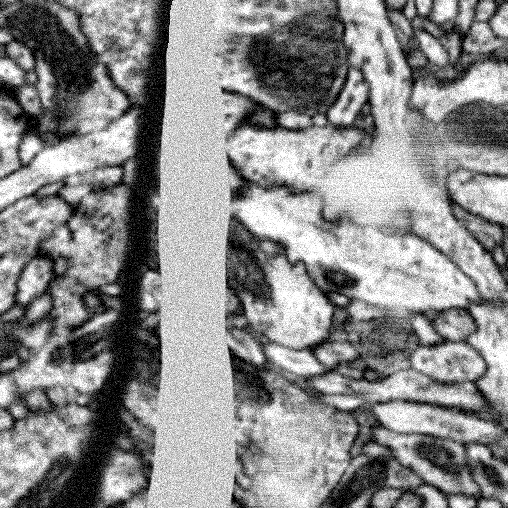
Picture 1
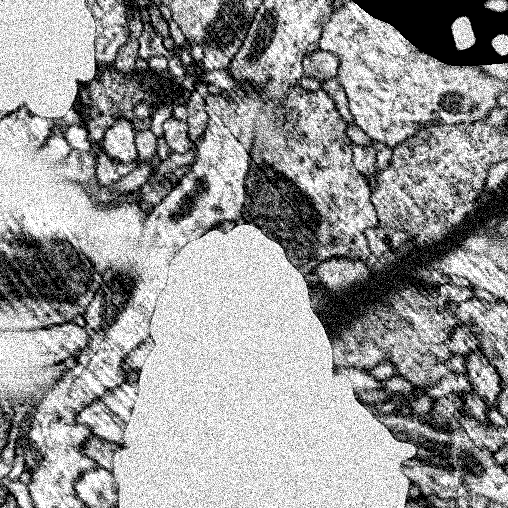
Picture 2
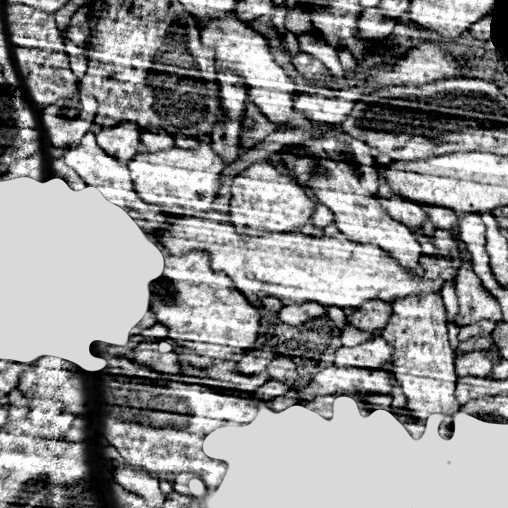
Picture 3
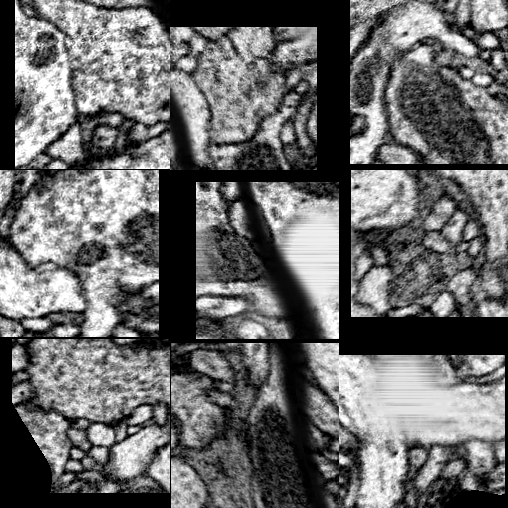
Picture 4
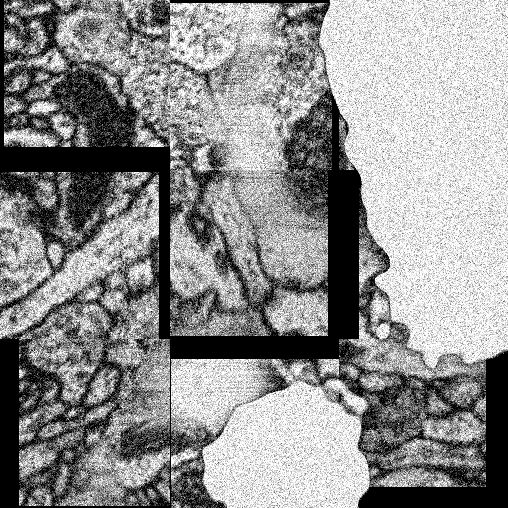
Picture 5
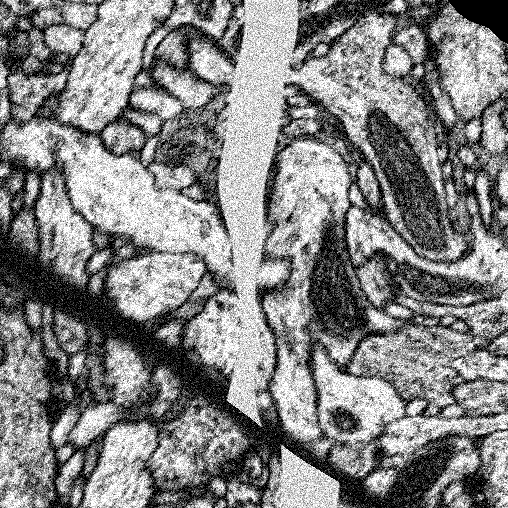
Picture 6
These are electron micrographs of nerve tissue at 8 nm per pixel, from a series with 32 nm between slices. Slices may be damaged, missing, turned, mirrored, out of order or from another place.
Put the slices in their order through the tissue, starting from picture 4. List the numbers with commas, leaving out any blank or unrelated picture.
4, 6, 3, 5, 1, 2

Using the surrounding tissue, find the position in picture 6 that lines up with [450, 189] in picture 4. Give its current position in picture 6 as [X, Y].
[333, 129]

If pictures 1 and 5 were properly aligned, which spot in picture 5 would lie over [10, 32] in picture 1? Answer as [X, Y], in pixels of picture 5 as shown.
[54, 101]

